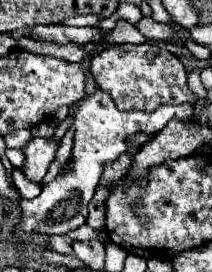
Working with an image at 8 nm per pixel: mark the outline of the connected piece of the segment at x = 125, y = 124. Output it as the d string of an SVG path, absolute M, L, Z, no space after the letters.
M97 88L93 94L85 96L83 100L69 106L75 110L69 132L73 132L73 148L71 158L65 164L65 168L57 174L53 182L43 186L41 194L33 200L23 200L19 204L21 210L21 224L17 230L21 232L37 232L37 234L67 234L87 220L87 206L95 194L95 188L99 184L99 178L103 176L103 166L115 162L119 154L125 154L129 150L131 138L137 134L153 136L159 132L169 120L183 120L187 122L193 116L195 104L179 104L169 106L163 104L155 112L121 112L113 102L111 96Z

